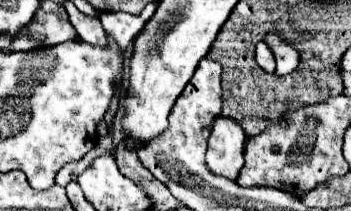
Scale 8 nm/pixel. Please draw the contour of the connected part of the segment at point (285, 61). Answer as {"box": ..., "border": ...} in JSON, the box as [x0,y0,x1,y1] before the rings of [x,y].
{"box":[265,34,300,75],"border":[[[269,34],[269,36],[265,38],[265,42],[267,42],[269,48],[275,52],[276,73],[278,75],[286,75],[297,68],[300,54],[294,46],[285,44],[283,40],[279,40],[279,38],[273,36],[273,34]]]}

